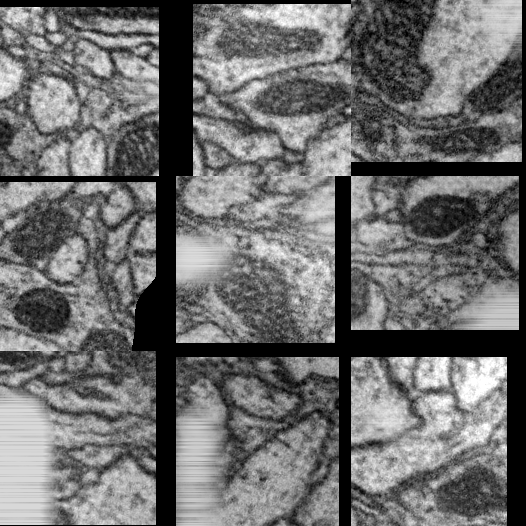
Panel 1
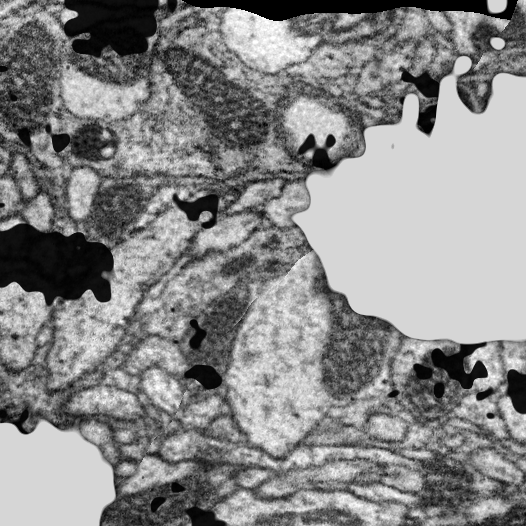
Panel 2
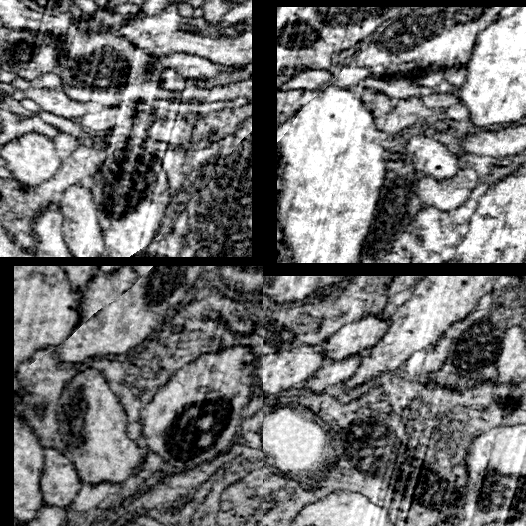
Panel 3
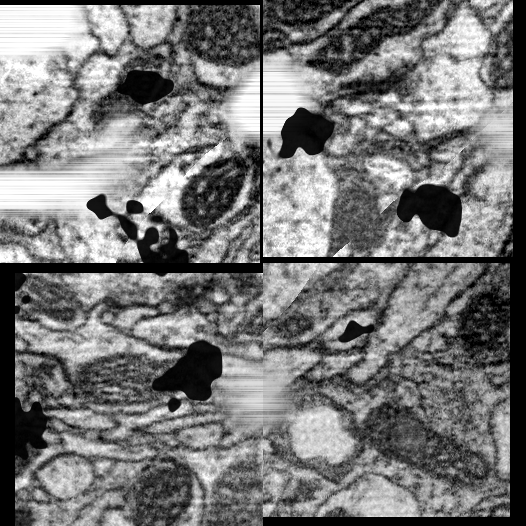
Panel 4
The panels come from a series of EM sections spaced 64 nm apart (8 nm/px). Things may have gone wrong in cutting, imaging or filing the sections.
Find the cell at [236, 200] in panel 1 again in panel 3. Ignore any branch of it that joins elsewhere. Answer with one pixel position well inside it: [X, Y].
[269, 374]

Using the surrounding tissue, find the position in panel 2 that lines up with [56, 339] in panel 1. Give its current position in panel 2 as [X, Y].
[75, 118]

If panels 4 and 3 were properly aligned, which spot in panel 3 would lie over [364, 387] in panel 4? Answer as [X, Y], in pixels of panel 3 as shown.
[350, 405]

